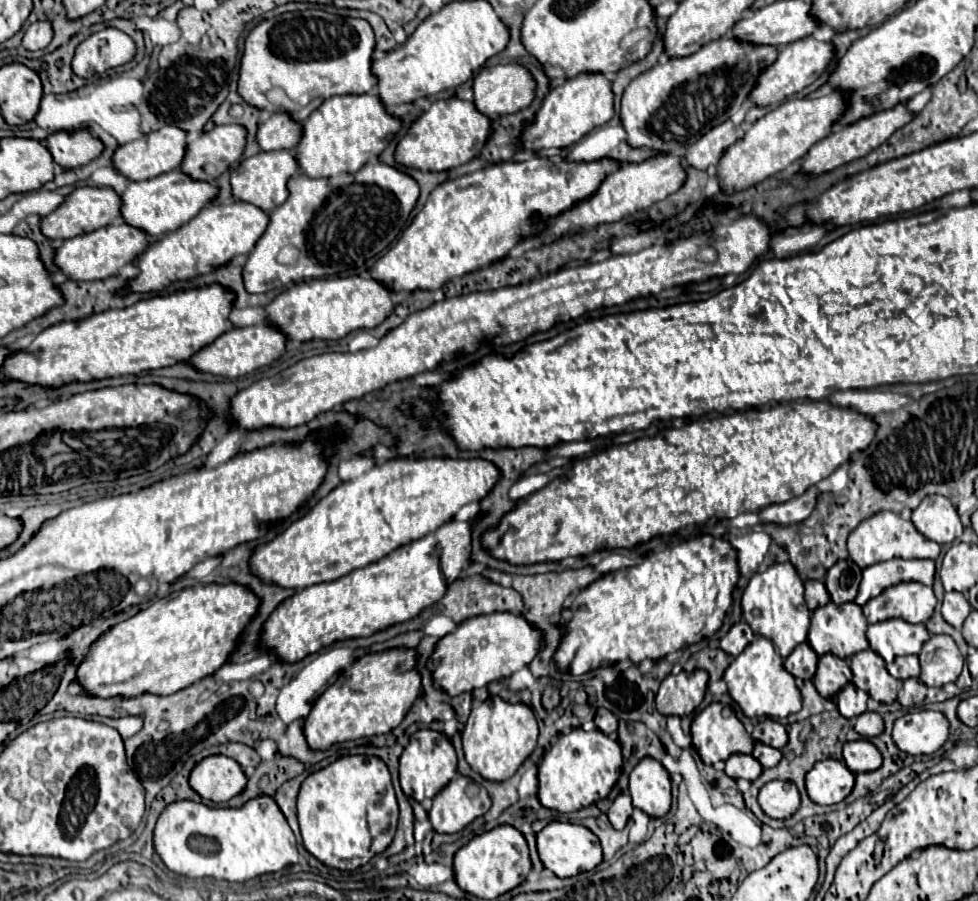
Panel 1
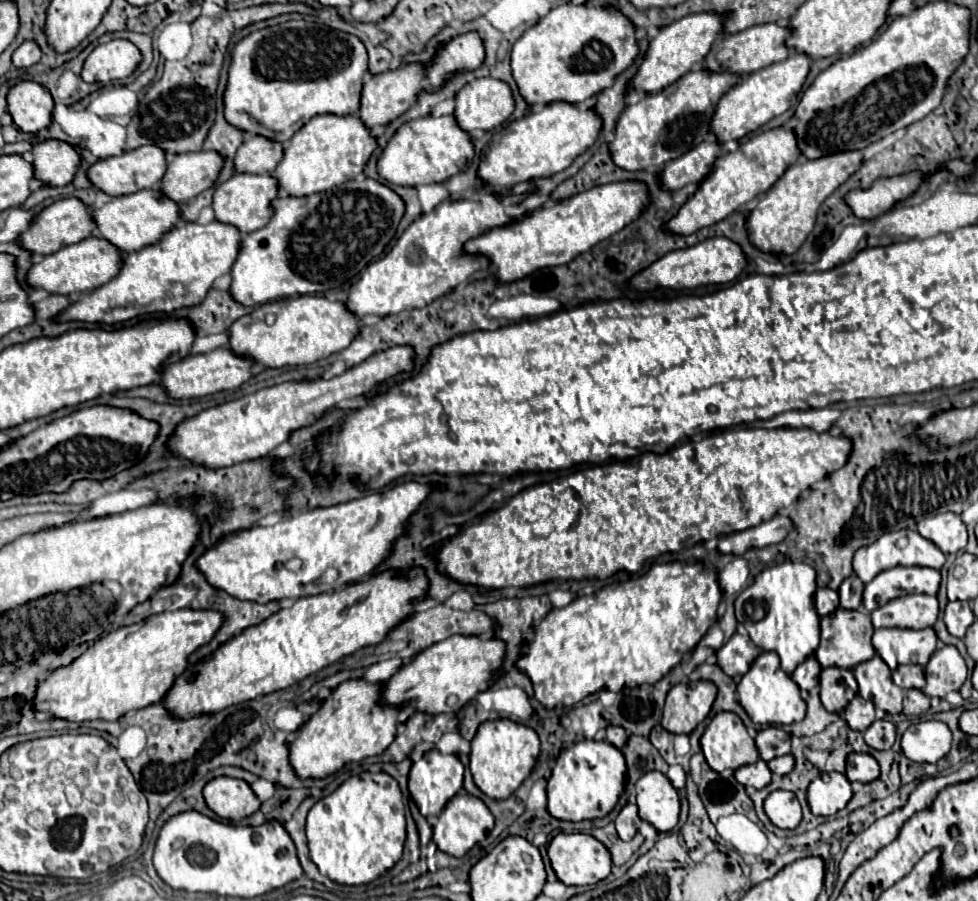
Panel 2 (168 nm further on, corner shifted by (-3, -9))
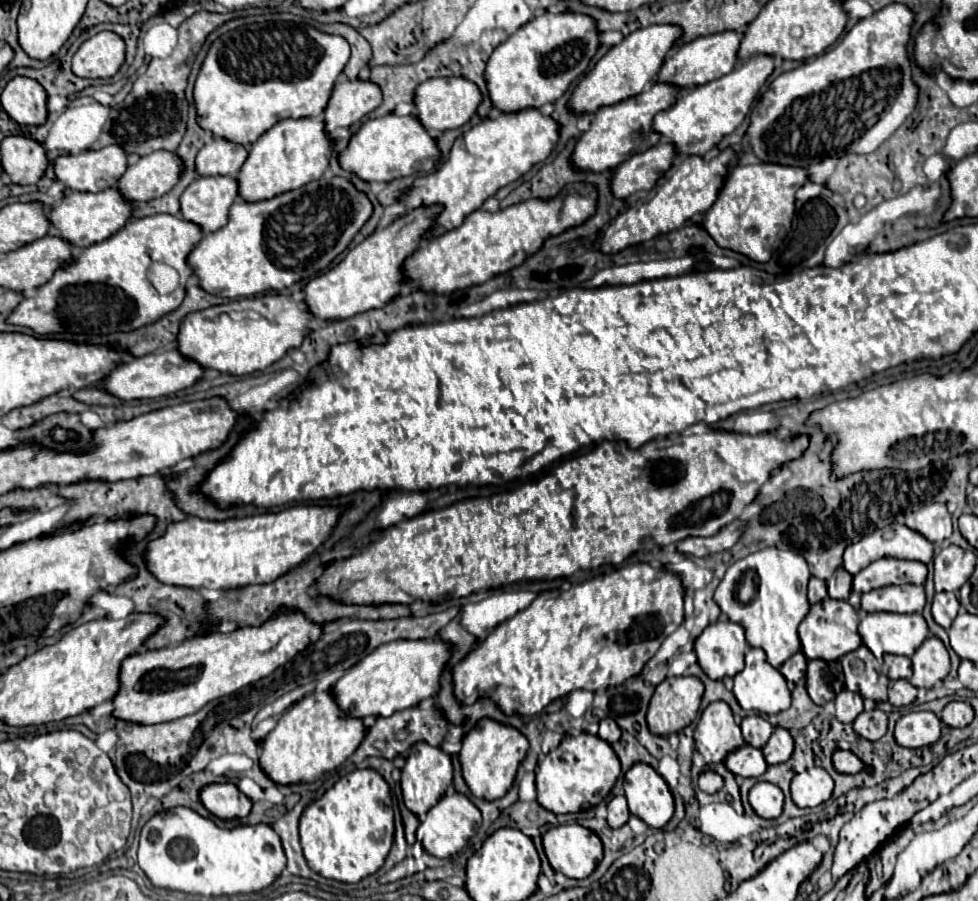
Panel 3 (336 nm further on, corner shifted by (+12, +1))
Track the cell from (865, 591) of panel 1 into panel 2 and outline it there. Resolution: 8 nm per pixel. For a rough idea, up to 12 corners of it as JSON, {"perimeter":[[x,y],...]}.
{"perimeter":[[896,566],[864,588],[868,612],[908,594],[936,594],[940,572]]}

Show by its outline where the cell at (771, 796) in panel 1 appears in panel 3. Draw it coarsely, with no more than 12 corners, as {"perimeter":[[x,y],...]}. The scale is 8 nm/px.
{"perimeter":[[757,782],[749,802],[761,818],[777,818],[783,792],[771,782]]}

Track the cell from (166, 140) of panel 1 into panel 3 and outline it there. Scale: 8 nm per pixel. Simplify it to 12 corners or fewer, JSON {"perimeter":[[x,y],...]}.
{"perimeter":[[113,144],[55,160],[71,190],[117,186],[129,162]]}

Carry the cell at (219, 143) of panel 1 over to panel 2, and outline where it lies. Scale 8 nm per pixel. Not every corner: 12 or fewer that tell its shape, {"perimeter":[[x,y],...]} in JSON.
{"perimeter":[[218,152],[166,156],[164,196],[184,204],[208,190]]}

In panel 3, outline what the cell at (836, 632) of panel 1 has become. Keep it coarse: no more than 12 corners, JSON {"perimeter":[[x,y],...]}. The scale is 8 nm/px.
{"perimeter":[[845,600],[813,604],[799,626],[809,660],[861,646],[859,614]]}

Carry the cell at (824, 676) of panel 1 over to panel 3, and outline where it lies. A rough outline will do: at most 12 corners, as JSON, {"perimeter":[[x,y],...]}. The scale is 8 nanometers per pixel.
{"perimeter":[[809,660],[807,692],[825,706],[843,690],[839,662]]}

